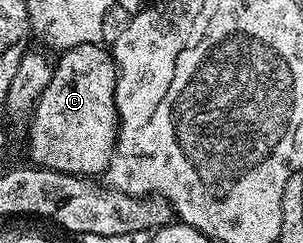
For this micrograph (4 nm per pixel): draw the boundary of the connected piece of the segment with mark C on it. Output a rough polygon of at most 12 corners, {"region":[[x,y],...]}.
{"region":[[66,49],[27,128],[30,163],[99,178],[119,115],[115,57]]}

